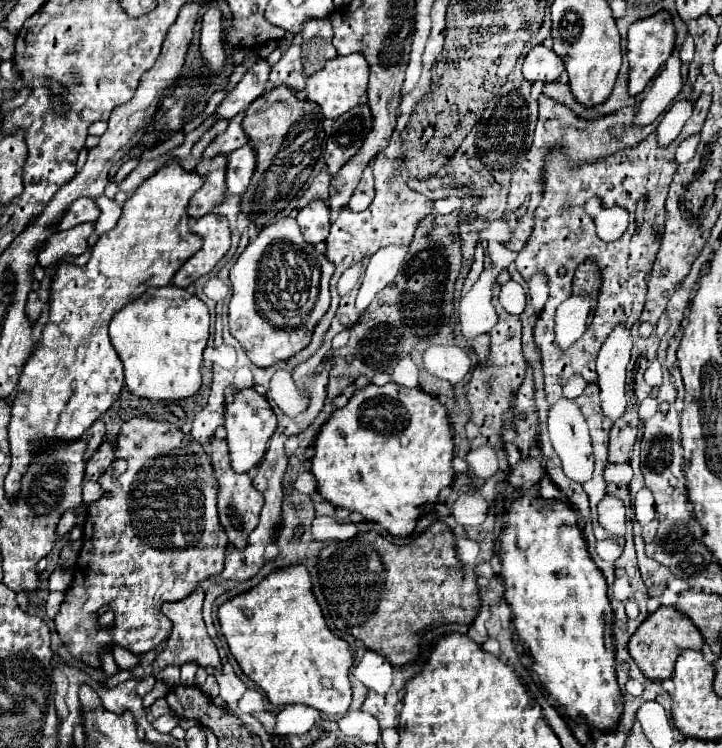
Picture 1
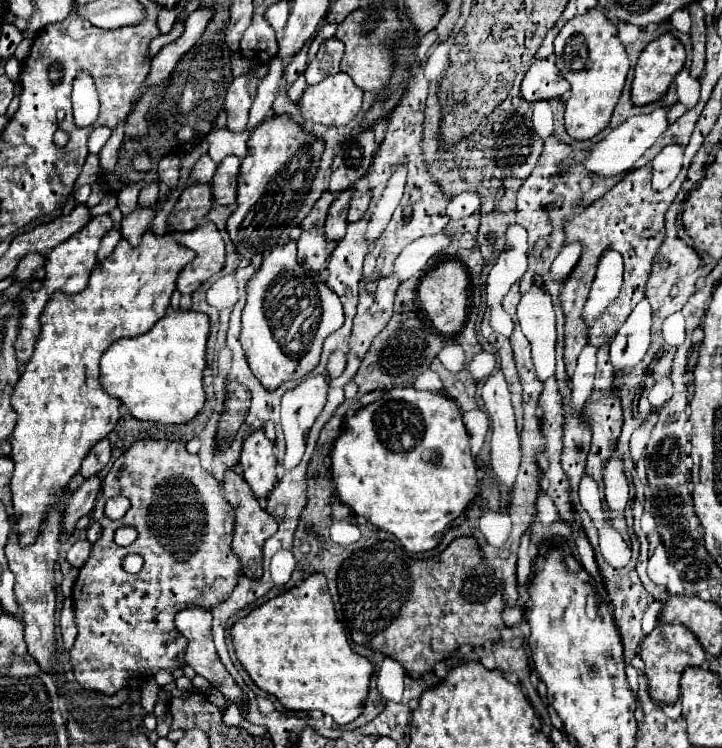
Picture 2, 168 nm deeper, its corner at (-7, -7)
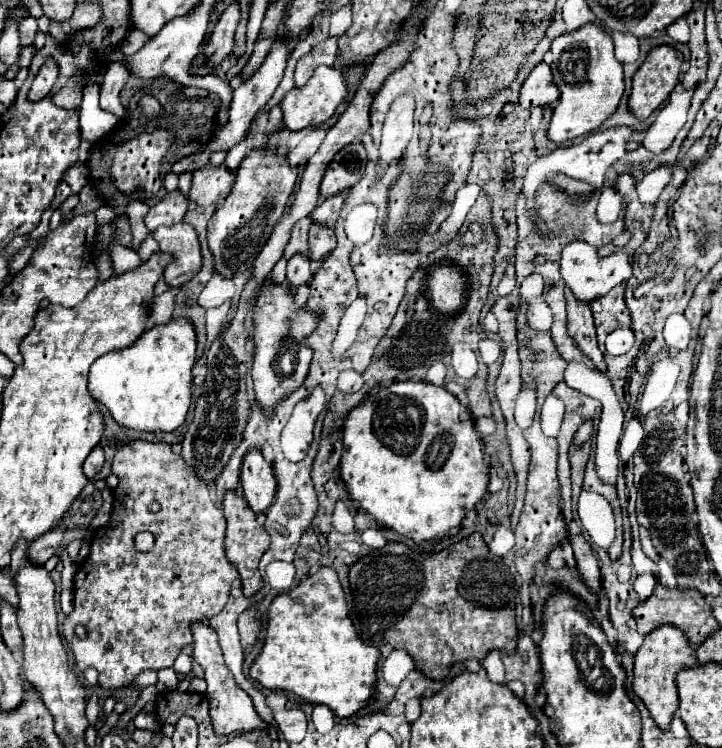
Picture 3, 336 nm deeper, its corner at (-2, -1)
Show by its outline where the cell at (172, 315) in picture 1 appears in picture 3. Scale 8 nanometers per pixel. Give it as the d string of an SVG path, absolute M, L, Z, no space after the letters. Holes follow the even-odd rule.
M176 318L160 326L146 330L132 346L124 350L114 350L100 356L90 368L88 390L92 396L108 408L112 418L124 426L146 432L172 432L176 430L188 414L192 402L192 366L196 364L196 330L188 318Z

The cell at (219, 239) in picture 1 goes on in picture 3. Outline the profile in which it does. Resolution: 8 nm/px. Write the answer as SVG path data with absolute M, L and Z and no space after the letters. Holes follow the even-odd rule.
M174 224L174 226L160 226L154 232L156 242L160 244L162 252L168 252L174 256L170 266L166 266L164 280L172 288L180 288L188 280L192 280L202 270L202 252L196 230L186 224Z

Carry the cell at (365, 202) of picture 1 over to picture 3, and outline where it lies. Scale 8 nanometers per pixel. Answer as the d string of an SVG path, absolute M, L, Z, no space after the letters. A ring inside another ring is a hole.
M340 192L340 194L332 196L332 198L326 198L326 200L312 212L312 220L318 222L318 224L324 224L324 226L334 228L334 224L336 224L336 220L338 220L338 214L340 214L340 210L342 210L342 204L346 202L348 194L350 194L350 192Z

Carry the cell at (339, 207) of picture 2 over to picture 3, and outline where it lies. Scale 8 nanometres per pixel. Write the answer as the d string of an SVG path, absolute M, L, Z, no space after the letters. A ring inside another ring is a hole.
M310 226L310 248L308 248L308 256L312 260L320 260L324 258L328 252L332 252L336 246L336 236L334 236L334 228L328 226Z

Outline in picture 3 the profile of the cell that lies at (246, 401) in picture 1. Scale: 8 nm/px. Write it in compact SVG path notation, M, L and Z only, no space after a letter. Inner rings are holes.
M252 448L242 462L242 490L248 506L258 514L266 512L274 500L276 478L272 466L266 462L264 454L258 448Z

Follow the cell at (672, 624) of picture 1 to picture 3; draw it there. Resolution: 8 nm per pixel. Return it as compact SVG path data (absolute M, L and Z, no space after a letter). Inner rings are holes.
M664 624L656 630L652 630L650 634L646 634L644 644L638 648L636 656L634 656L634 682L632 688L636 692L636 696L642 698L642 702L646 704L646 708L650 710L654 722L660 728L668 728L670 718L674 716L676 708L678 708L678 690L676 690L676 672L680 668L692 668L696 666L696 652L690 646L686 634L672 626L672 624Z

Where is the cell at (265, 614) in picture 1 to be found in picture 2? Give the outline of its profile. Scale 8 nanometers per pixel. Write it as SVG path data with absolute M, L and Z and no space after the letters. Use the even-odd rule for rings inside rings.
M313 574L299 588L293 588L291 592L255 608L247 618L233 626L231 634L237 658L251 680L261 690L273 694L287 710L319 710L331 716L337 726L353 722L363 712L375 666L365 656L359 656L351 650L345 628L337 620L333 600L327 590L327 578L323 574Z

